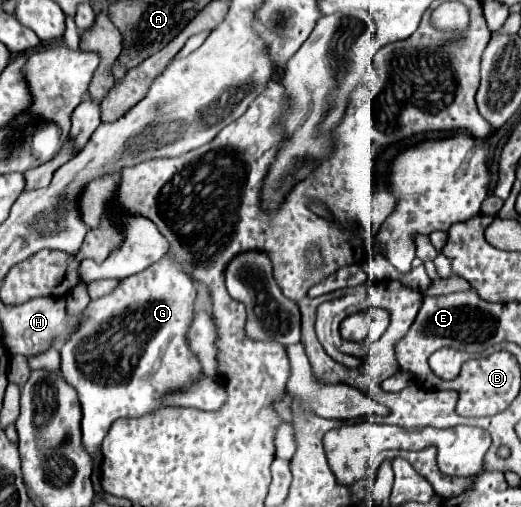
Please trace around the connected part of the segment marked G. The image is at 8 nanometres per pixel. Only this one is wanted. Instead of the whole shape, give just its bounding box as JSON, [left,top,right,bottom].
[62,256,202,454]

